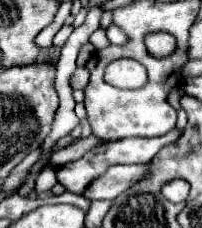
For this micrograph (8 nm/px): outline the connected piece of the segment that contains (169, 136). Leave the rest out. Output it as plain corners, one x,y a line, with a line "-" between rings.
173,129
169,133
165,133
163,137
127,137
127,139
119,139
119,141
111,141
111,143
99,143
95,145
91,151
87,151
79,161
75,163
67,163
63,167
59,167
57,171
57,181
71,193
81,193
83,187
87,187
87,183
91,183
93,179
101,177
107,167
113,167
113,165
133,165
133,163
149,163
167,143
175,143
175,139
179,139
181,131
179,129

